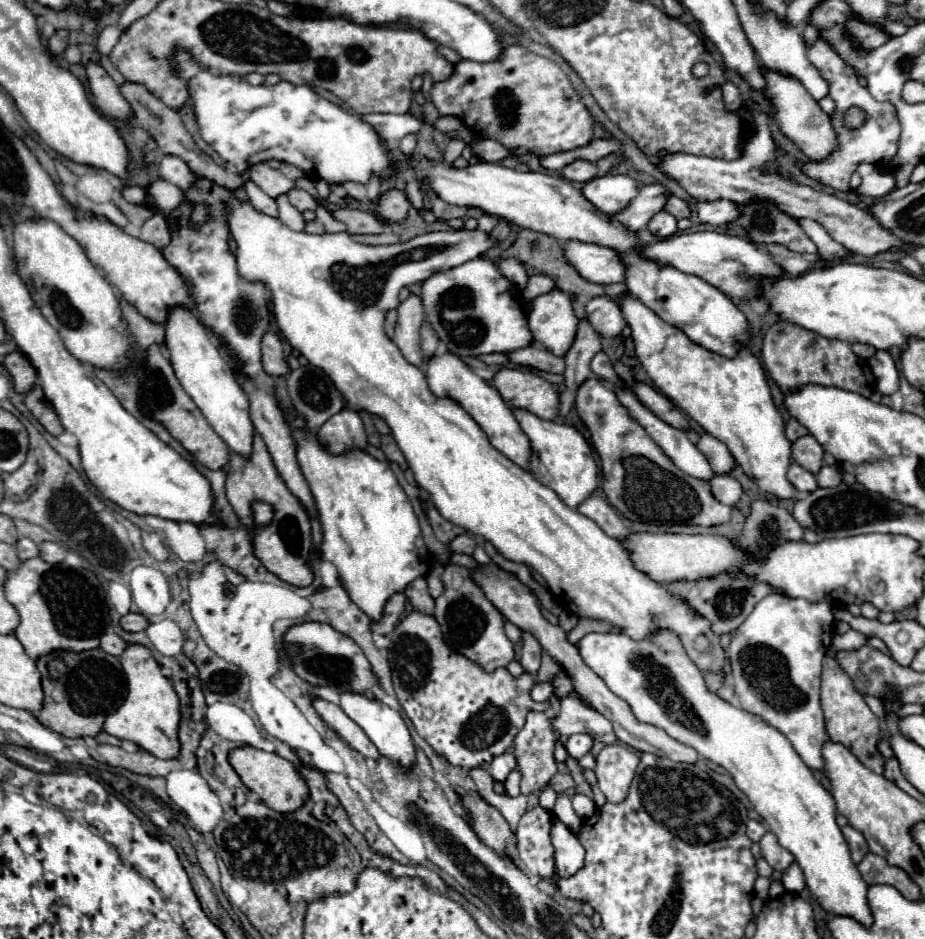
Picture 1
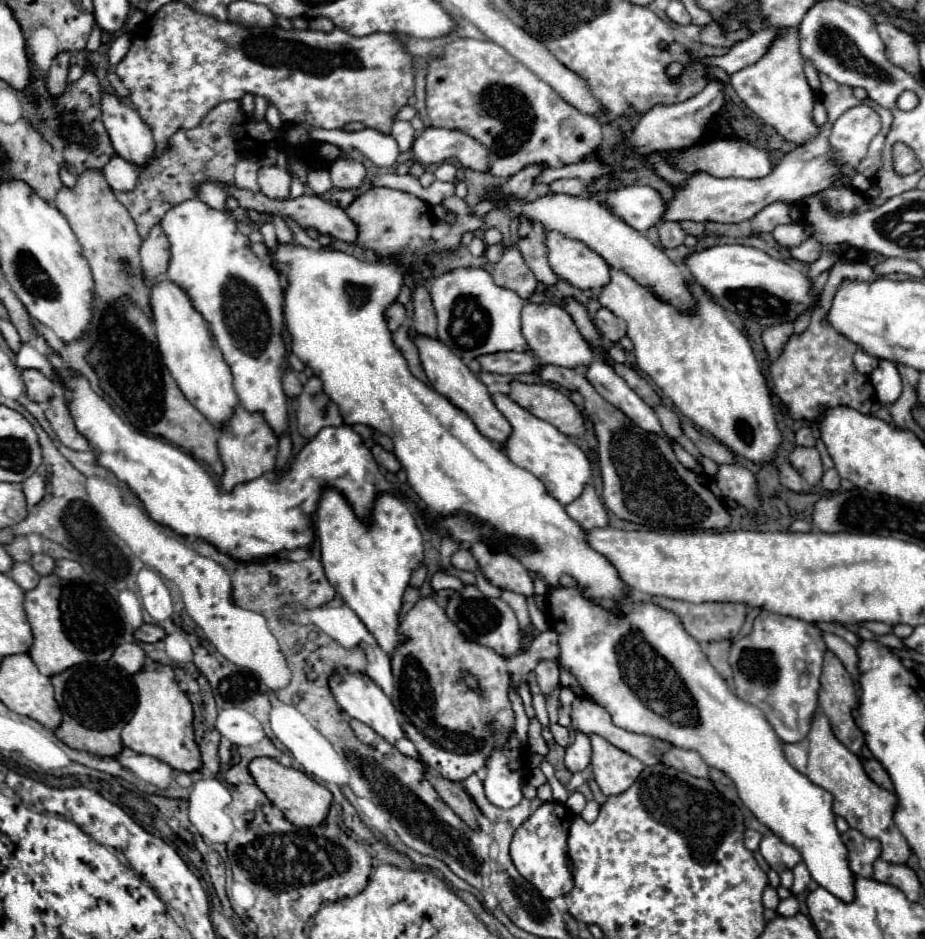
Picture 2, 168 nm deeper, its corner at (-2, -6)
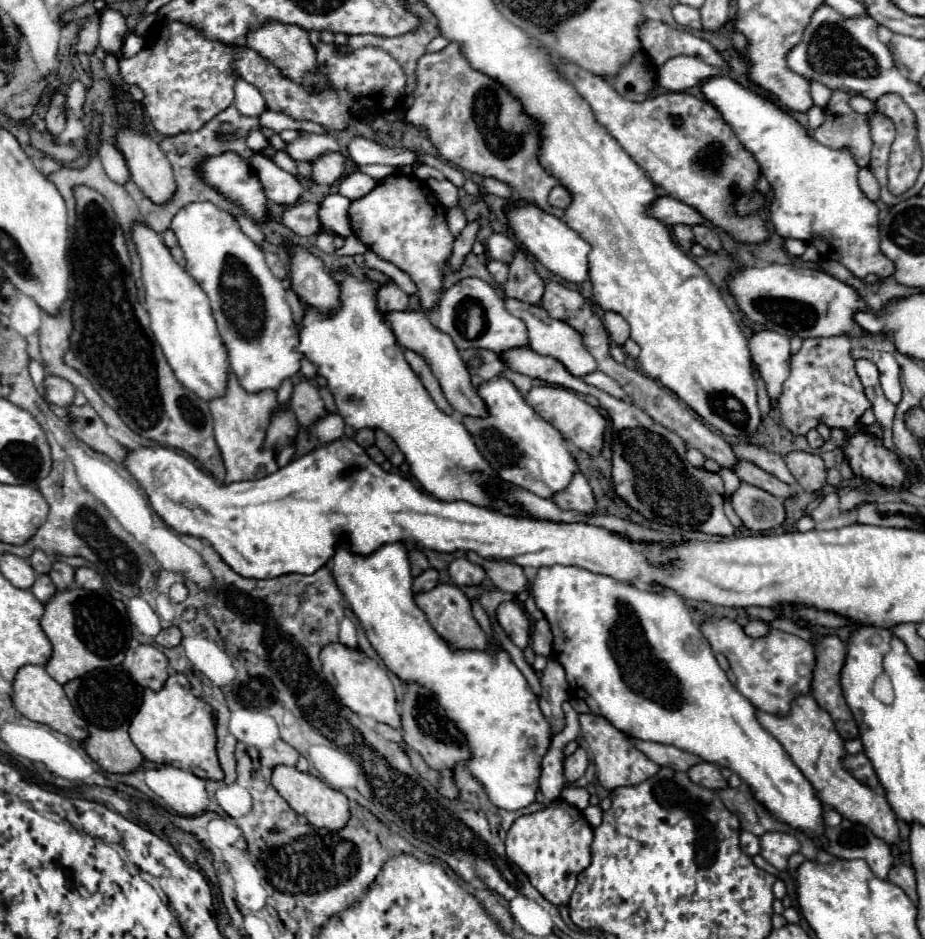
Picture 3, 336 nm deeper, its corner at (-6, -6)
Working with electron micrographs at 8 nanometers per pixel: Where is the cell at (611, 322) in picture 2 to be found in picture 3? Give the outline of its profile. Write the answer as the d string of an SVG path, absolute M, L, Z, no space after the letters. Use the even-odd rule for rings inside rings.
M606 312L602 320L604 320L604 326L606 326L608 334L610 334L610 340L614 344L622 346L630 336L630 324L618 312Z

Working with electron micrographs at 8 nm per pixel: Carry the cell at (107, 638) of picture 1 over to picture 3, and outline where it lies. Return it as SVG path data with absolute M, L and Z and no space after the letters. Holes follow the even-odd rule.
M152 644L132 646L126 652L122 666L144 688L160 690L168 678L168 658L162 654L160 648Z

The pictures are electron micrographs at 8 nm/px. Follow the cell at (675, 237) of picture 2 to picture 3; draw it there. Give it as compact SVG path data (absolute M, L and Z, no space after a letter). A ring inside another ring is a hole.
M676 224L676 226L672 226L672 234L674 234L674 238L676 238L676 242L680 244L682 250L690 250L690 246L694 244L692 228L686 226L686 224Z

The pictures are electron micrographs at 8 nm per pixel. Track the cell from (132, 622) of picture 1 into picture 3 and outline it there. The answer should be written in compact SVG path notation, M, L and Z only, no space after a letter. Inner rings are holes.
M170 626L170 628L164 628L164 630L160 630L160 634L158 634L154 640L156 640L156 644L158 644L158 646L172 648L172 646L180 644L180 640L182 640L182 634L180 634L180 630L178 630L176 626Z

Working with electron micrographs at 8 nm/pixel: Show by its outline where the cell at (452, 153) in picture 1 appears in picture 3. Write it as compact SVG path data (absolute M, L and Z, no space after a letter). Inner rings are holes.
M430 178L428 186L444 206L456 206L458 204L458 188L452 182L448 182L448 180L432 180Z

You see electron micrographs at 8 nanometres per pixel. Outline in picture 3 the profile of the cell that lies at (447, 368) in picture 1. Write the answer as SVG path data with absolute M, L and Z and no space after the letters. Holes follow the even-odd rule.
M412 310L390 312L388 320L390 320L390 326L394 330L394 336L396 336L398 344L404 346L404 348L410 348L414 352L418 352L426 360L426 364L432 368L434 376L440 382L440 388L442 388L446 400L450 402L450 406L456 412L460 412L462 416L472 416L472 418L486 418L488 416L488 408L482 402L482 398L478 396L476 388L472 386L470 372L468 372L466 364L462 362L462 358L458 354L458 348L454 346L454 342L450 340L450 336L446 336L444 332L440 332L438 328L434 328L430 324L430 320L426 318L424 312L412 312Z

